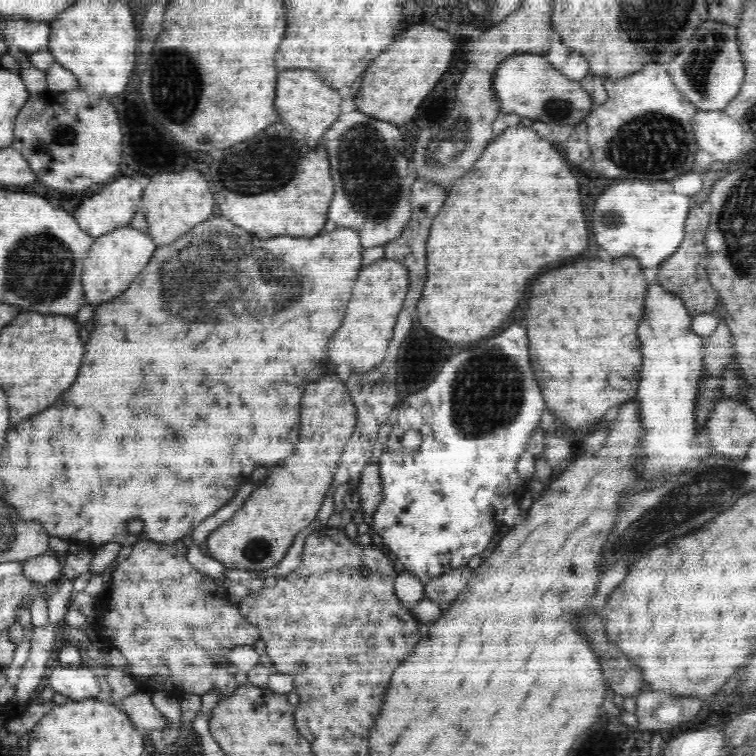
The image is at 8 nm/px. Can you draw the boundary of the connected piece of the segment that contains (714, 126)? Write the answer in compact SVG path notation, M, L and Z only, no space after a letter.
M697 110L698 114L692 118L692 126L694 126L694 136L698 148L702 148L704 152L708 152L715 162L720 160L737 160L738 154L744 150L744 130L742 126L730 118L726 111L722 110Z

